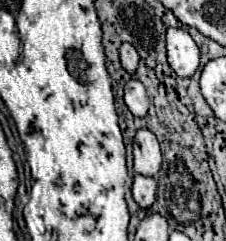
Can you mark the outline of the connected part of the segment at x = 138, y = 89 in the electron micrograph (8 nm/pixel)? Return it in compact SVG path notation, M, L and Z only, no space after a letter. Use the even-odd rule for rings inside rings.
M130 78L130 80L126 82L126 86L124 86L124 102L126 102L128 110L130 110L134 116L138 116L138 118L146 116L148 106L150 106L150 100L148 100L146 90L144 90L144 86L142 86L140 80Z

